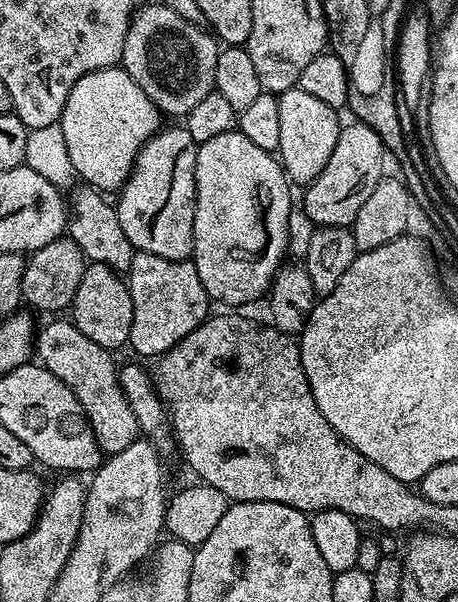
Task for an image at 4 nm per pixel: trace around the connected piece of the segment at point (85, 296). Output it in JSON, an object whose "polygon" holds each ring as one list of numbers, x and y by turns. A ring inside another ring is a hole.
{"polygon":[[89,262,82,273,82,281,78,281,78,289,74,293,74,301,70,308,70,322,77,327,94,345,102,345,106,350,115,352,116,347,124,347,130,337,130,325,134,321,134,301,130,301,128,284,121,272,114,271,106,264]]}

